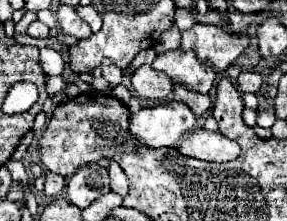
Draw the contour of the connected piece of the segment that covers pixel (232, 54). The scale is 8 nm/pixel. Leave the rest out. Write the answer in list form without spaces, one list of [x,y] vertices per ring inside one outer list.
[[[193,25],[181,31],[181,49],[193,51],[197,59],[207,63],[215,73],[223,73],[247,47],[247,33],[235,35],[213,25]]]

